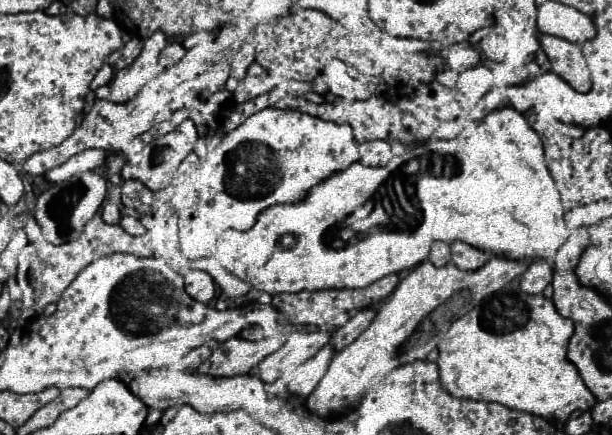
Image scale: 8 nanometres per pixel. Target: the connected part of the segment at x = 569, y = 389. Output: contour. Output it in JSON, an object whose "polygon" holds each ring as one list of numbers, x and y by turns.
{"polygon":[[507,285,443,333,437,345,439,381,457,399,493,401,539,417,567,419,573,411,587,411,595,403,575,365,565,357,571,335,573,321,561,317,547,297,521,293,519,287]]}

